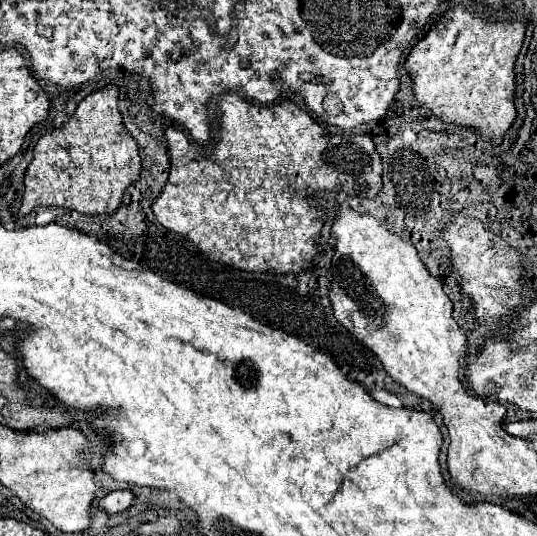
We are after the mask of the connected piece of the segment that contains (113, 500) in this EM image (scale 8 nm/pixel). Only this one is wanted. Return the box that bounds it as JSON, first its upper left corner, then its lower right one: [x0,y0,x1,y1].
[98,489,134,515]

